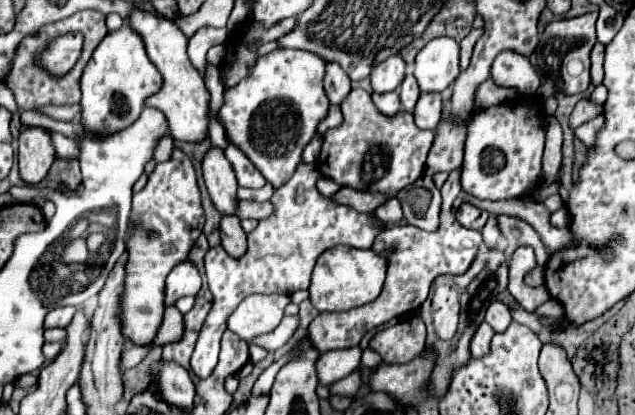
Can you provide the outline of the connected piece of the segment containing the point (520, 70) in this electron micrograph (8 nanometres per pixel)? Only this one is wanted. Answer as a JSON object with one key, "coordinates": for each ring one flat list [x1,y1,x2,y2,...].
{"coordinates":[[501,52,493,66,491,66,491,78,501,86,509,86,515,88,523,94,535,94,541,80,537,70,531,66,531,62,527,60,527,56,519,54,519,52]]}

